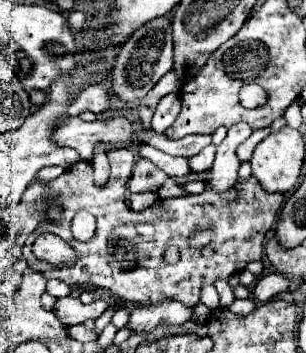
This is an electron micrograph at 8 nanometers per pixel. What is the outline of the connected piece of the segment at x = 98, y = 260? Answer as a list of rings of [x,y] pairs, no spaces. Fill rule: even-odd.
[[[125,146],[115,147],[107,150],[109,159],[110,179],[104,187],[96,187],[92,181],[92,165],[88,161],[78,161],[72,167],[68,167],[60,177],[52,179],[48,185],[52,189],[52,193],[56,197],[60,197],[62,201],[62,217],[56,223],[48,223],[44,221],[26,241],[24,245],[24,259],[28,261],[28,265],[36,271],[40,271],[44,277],[58,277],[60,281],[64,281],[66,285],[74,287],[74,285],[94,285],[94,287],[104,287],[108,291],[112,291],[116,297],[120,297],[122,301],[132,301],[132,303],[140,303],[140,305],[152,305],[152,303],[160,303],[166,299],[174,299],[180,301],[184,305],[196,305],[200,301],[200,285],[204,283],[214,283],[216,279],[226,279],[238,271],[242,271],[246,267],[246,263],[250,261],[260,261],[262,257],[262,243],[266,233],[272,229],[272,223],[278,217],[278,211],[282,207],[284,195],[282,193],[266,193],[258,179],[250,177],[244,183],[236,183],[234,187],[230,187],[230,191],[224,193],[214,193],[210,191],[210,187],[206,187],[206,191],[202,195],[188,195],[188,197],[176,197],[176,199],[158,199],[150,209],[146,211],[132,211],[126,205],[126,181],[130,177],[130,169],[134,167],[134,155],[132,151],[128,151]],[[74,211],[92,211],[92,215],[96,217],[96,235],[86,241],[80,243],[72,237],[70,233],[70,221],[74,217]],[[198,231],[210,231],[212,233],[212,243],[208,243],[206,247],[198,249],[190,245],[190,237]],[[40,233],[56,233],[60,235],[66,243],[70,243],[76,253],[78,253],[78,261],[74,267],[70,269],[62,269],[62,271],[54,271],[54,269],[46,269],[44,263],[34,261],[34,255],[30,251],[34,239]],[[166,245],[176,245],[180,249],[180,261],[176,265],[166,265],[162,261],[162,253],[166,249]]]

